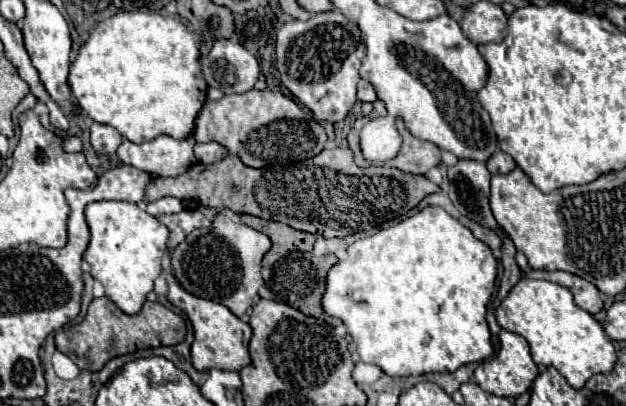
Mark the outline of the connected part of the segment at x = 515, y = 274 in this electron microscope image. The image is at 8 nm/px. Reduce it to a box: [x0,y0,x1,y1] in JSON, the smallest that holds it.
[494,233,524,303]

